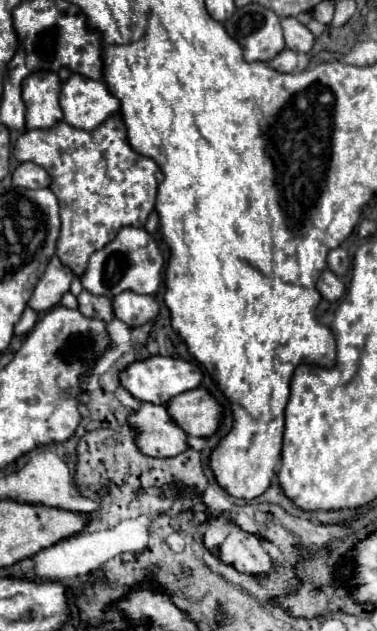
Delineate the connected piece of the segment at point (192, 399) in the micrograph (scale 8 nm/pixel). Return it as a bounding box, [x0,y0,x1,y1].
[168,387,224,437]

